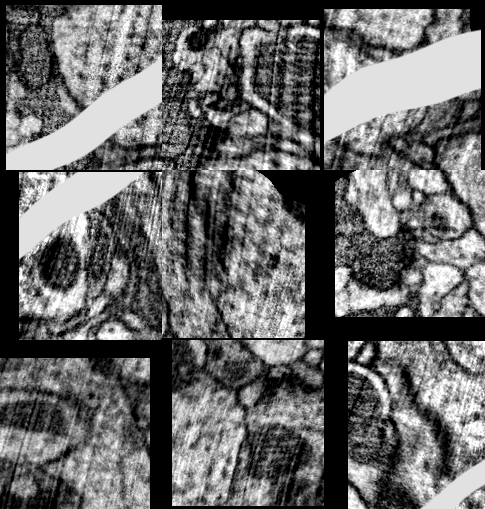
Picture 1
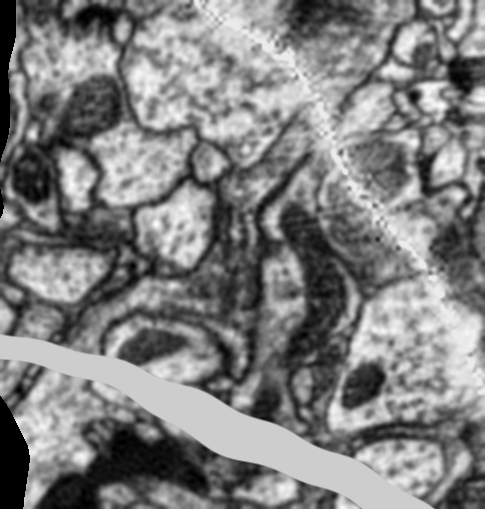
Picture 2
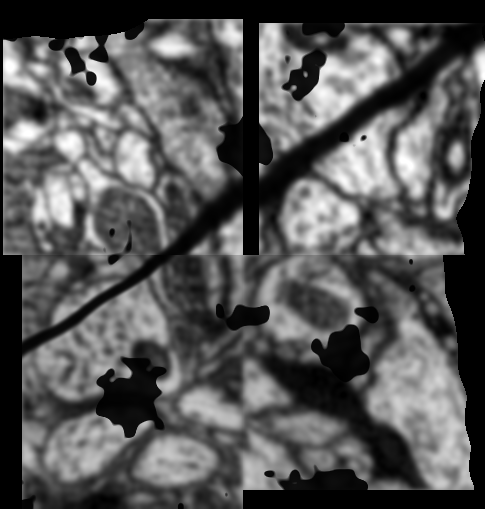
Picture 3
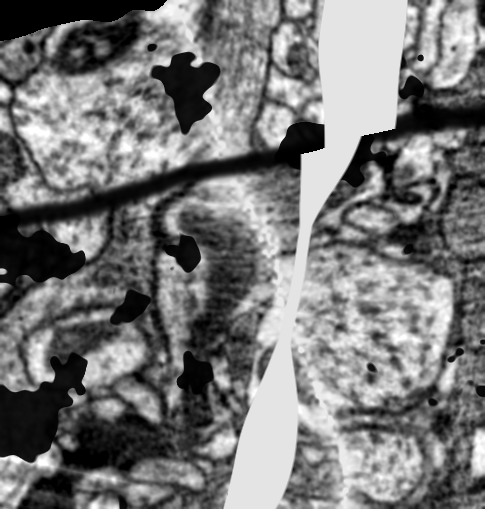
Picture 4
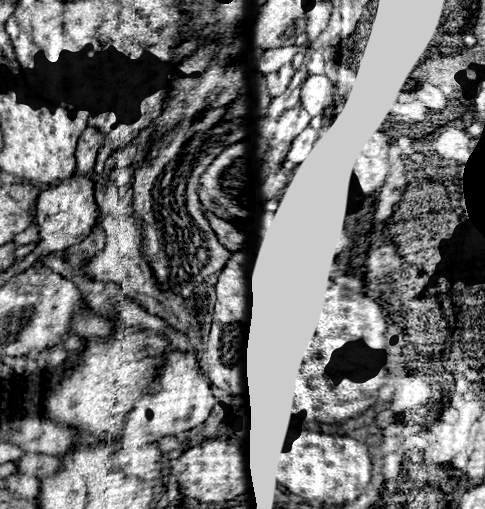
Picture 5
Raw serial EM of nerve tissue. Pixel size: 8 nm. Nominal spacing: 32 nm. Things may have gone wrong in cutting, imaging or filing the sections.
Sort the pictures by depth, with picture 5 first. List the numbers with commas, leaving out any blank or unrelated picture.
5, 3, 2, 4, 1

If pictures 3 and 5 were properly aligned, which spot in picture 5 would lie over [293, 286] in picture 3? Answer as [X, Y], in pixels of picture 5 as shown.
[42, 301]

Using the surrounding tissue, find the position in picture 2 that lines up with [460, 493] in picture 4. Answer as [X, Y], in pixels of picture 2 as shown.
[478, 498]

